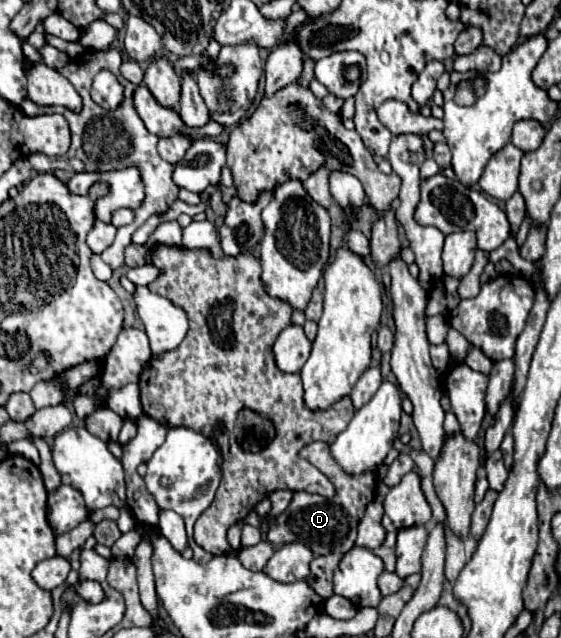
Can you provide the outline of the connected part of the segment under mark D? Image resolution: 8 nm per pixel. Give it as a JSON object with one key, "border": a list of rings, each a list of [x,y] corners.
{"border":[[[321,441],[303,447],[301,449],[301,457],[305,457],[321,473],[325,473],[329,477],[329,481],[335,485],[337,493],[331,499],[325,499],[321,495],[311,495],[311,493],[295,493],[295,497],[293,497],[291,505],[287,507],[287,511],[267,531],[267,539],[273,545],[305,541],[305,545],[315,555],[327,555],[327,553],[345,555],[355,545],[357,523],[363,517],[363,511],[369,505],[369,501],[373,501],[373,497],[375,497],[377,479],[375,479],[375,475],[371,471],[361,473],[361,475],[343,473],[343,469],[339,469],[339,463],[331,457],[329,445],[321,443]]]}

